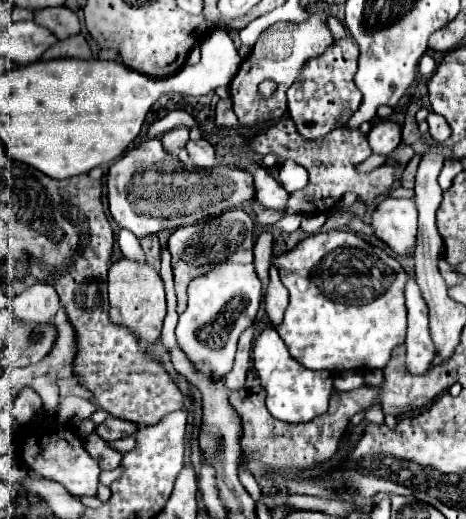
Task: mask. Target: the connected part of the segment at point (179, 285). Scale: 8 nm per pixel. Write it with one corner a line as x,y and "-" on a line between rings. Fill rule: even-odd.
230,209
220,217
208,219
198,225
180,227
168,239
168,249
172,253
172,273
174,273
174,289
178,297
178,313
186,309
186,287
188,283
206,273
220,261
246,261
252,263
252,249
254,249
254,219
244,209

